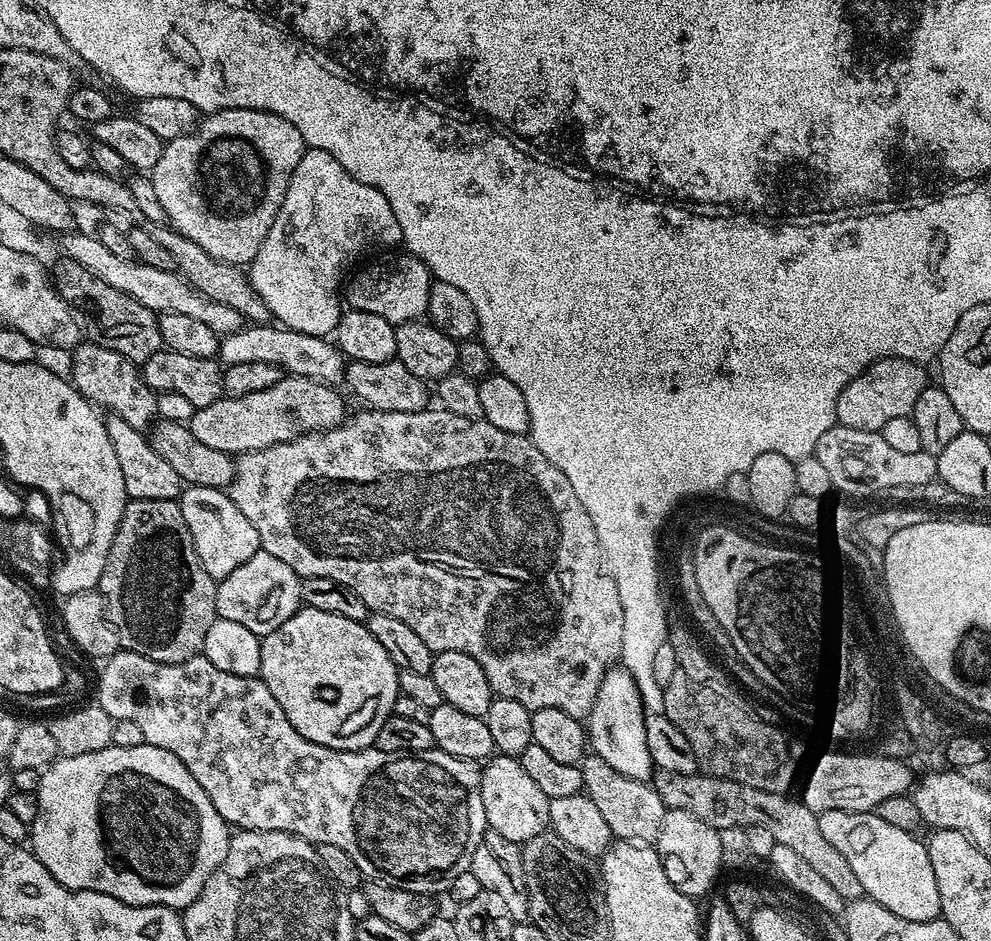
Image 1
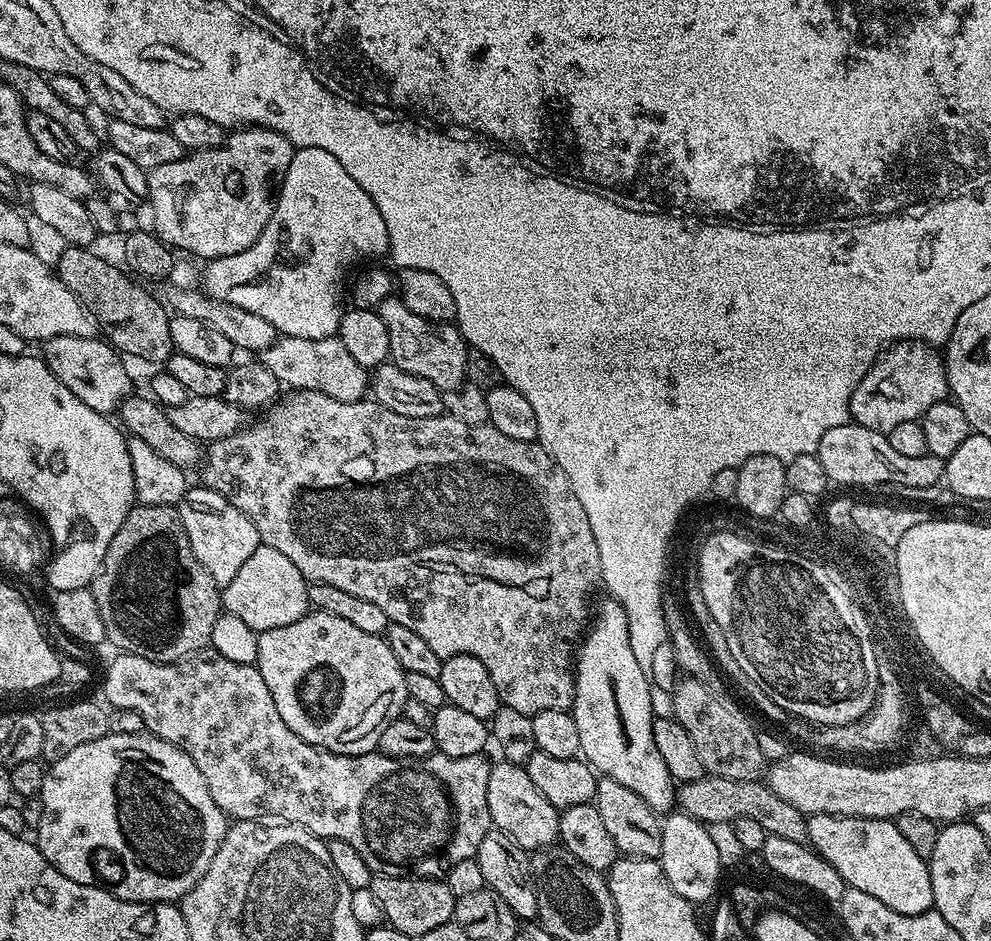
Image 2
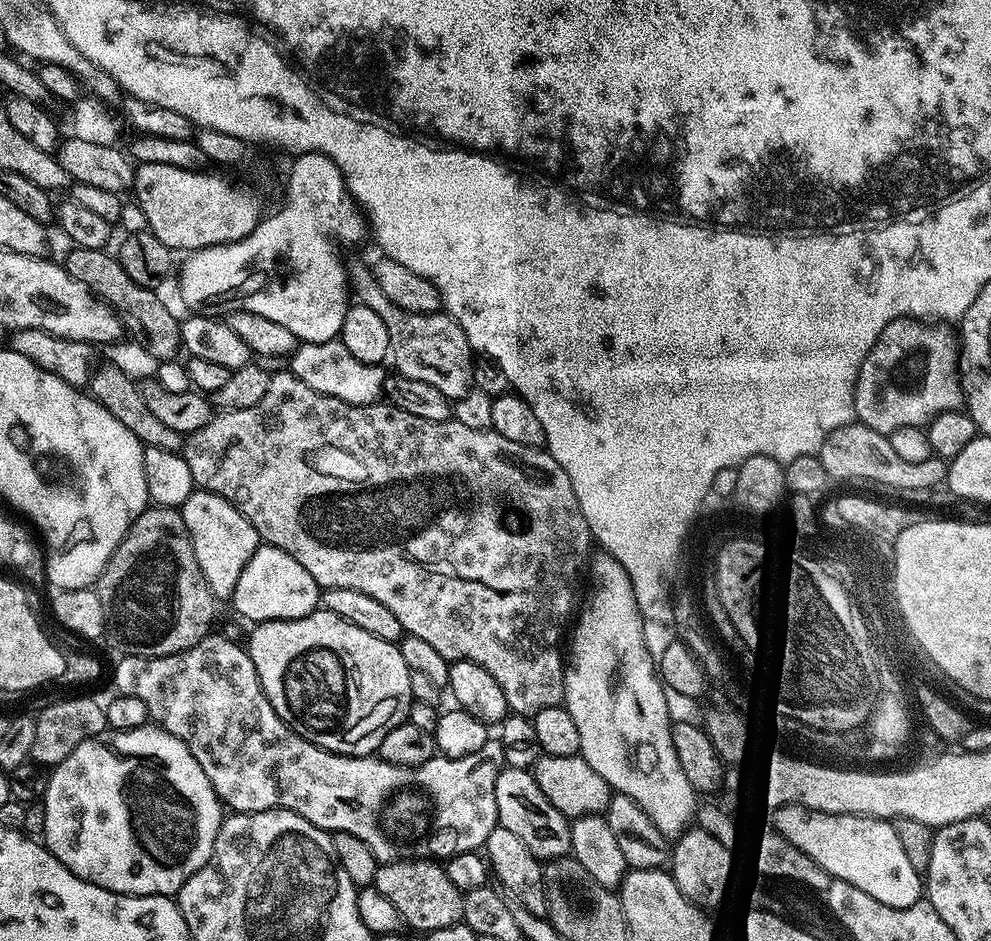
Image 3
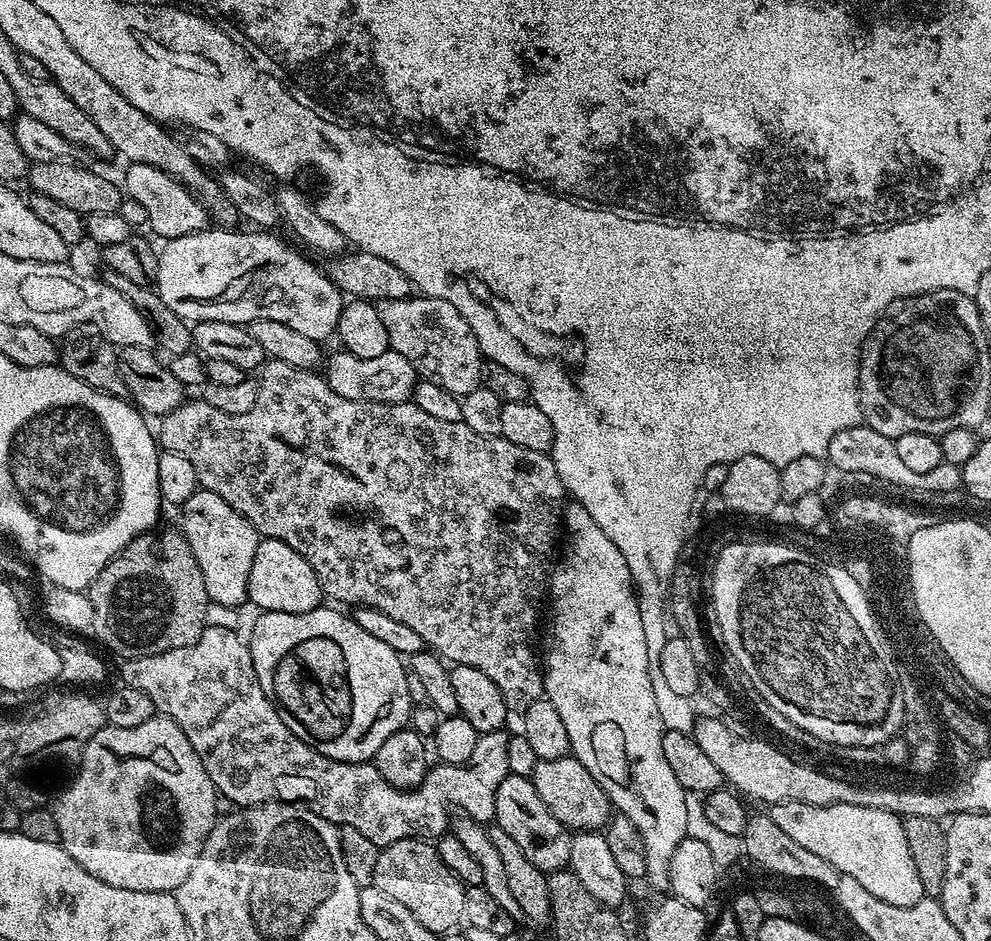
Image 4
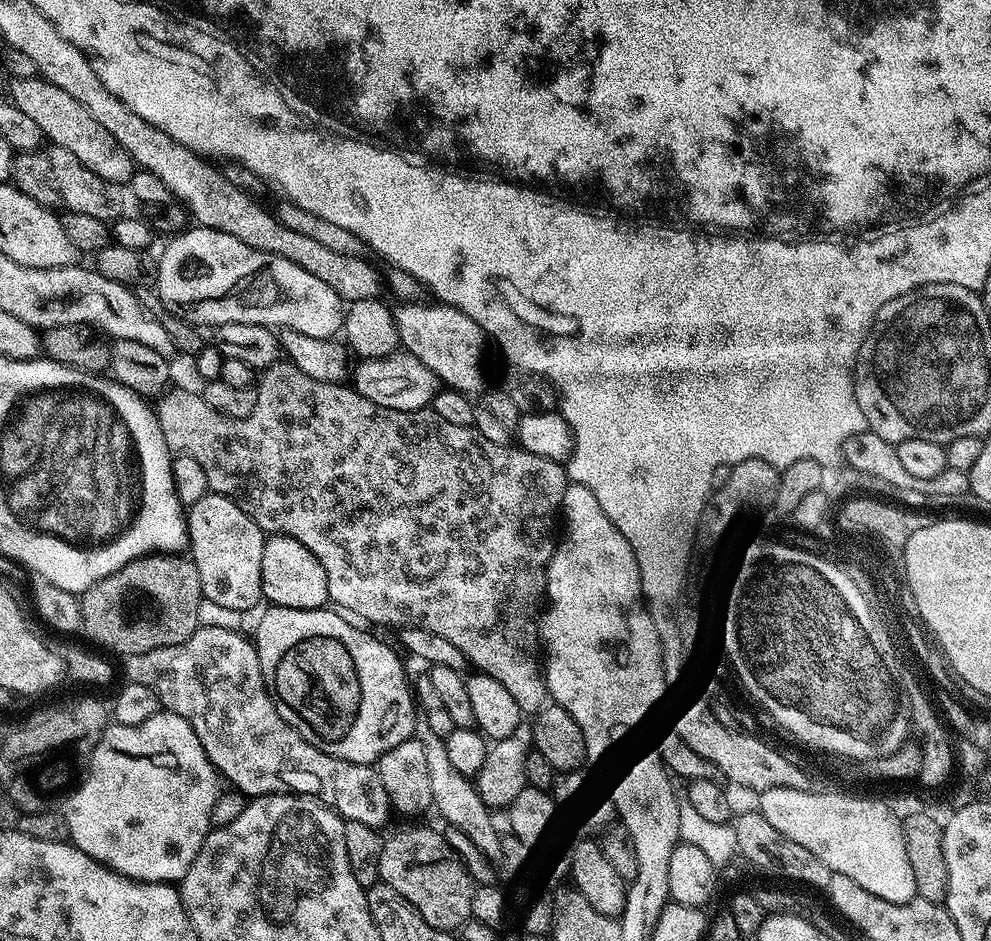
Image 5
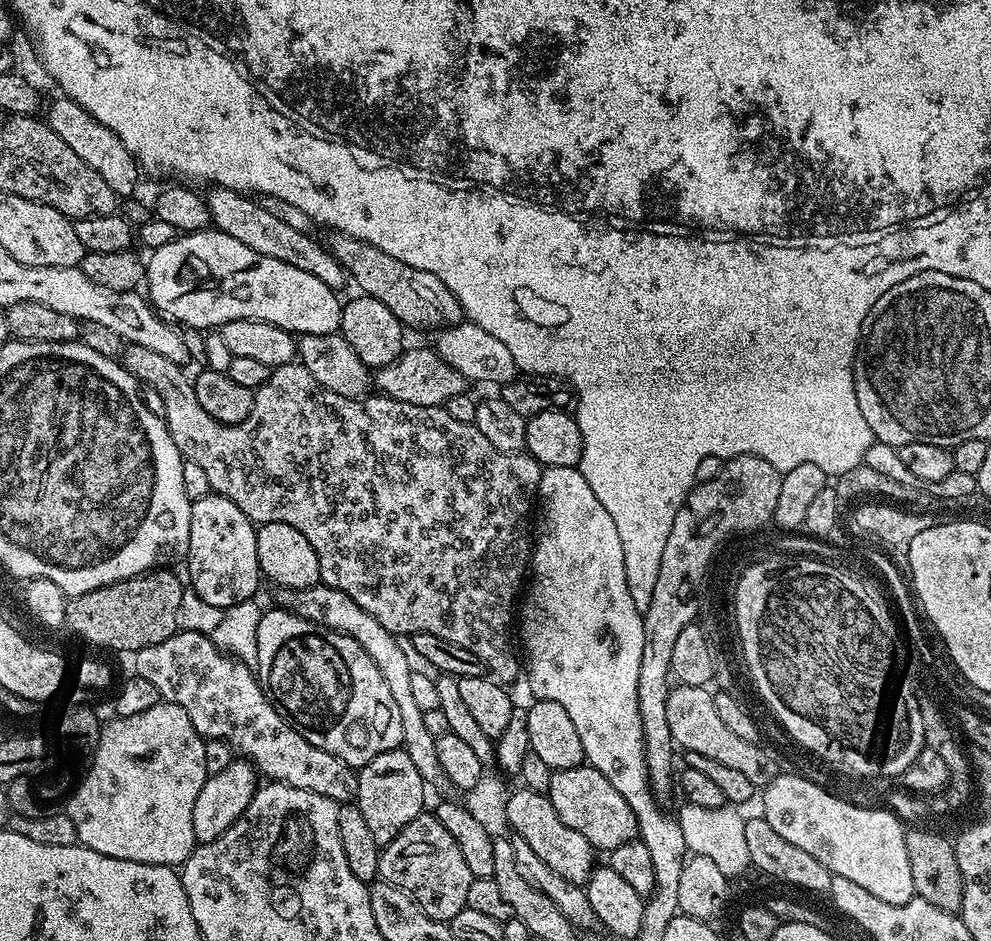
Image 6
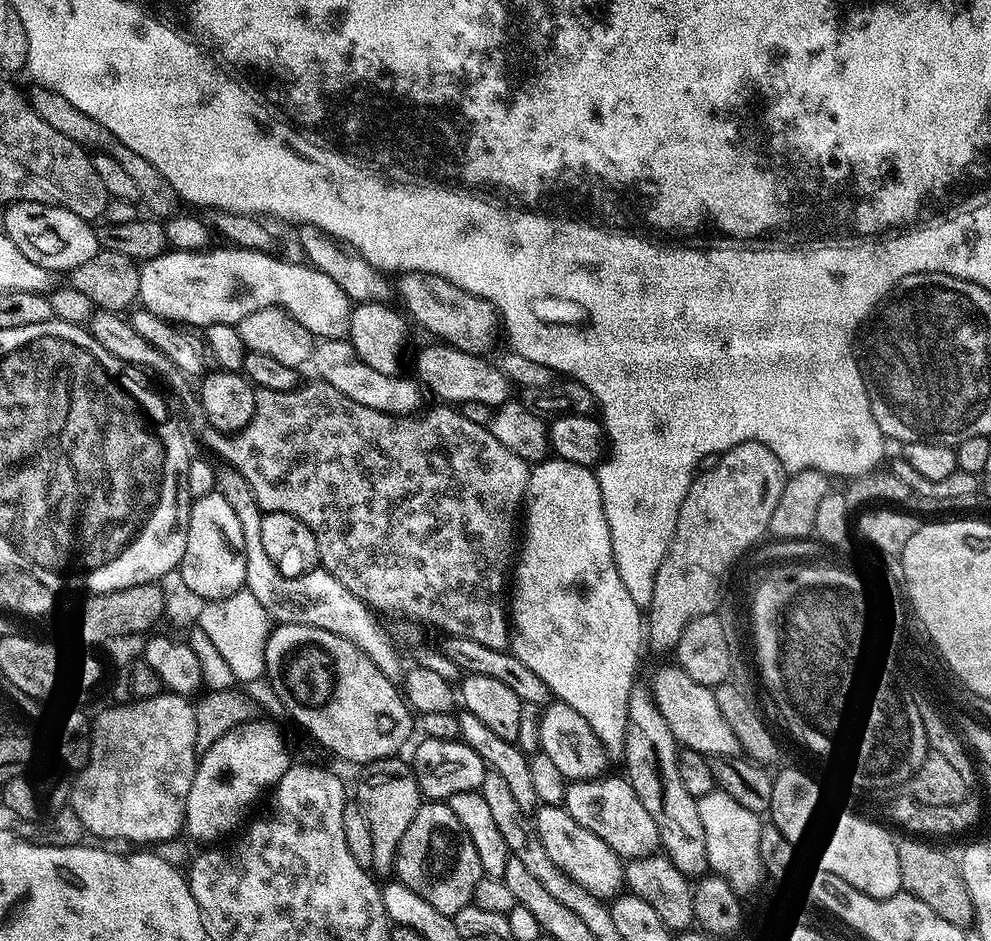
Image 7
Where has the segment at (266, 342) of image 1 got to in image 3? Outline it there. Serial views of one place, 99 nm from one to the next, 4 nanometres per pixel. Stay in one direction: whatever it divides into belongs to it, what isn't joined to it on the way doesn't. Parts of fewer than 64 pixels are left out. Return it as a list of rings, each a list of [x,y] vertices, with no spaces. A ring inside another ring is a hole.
[[[338,338],[324,343],[301,343],[292,354],[290,363],[290,371],[312,390],[322,393],[323,396],[350,402],[351,405],[377,403],[383,395],[388,377],[387,369],[383,365],[358,362]]]

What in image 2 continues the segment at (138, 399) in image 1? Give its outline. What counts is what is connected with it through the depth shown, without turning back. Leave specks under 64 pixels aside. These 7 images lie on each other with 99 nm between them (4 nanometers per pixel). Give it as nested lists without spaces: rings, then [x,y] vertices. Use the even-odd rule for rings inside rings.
[[[52,336],[43,341],[42,348],[44,365],[54,374],[54,378],[58,378],[58,382],[62,382],[62,386],[66,386],[74,398],[82,398],[90,410],[115,413],[133,391],[128,368],[124,365],[125,357],[107,339],[96,336]]]

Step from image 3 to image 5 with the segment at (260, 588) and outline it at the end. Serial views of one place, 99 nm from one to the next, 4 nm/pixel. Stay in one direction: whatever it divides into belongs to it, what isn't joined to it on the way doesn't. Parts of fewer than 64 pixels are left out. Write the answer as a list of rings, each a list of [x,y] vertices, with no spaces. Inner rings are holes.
[[[269,535],[264,541],[262,550],[262,590],[260,594],[265,601],[268,600],[269,605],[278,608],[325,607],[329,603],[326,570],[322,570],[322,562],[318,562],[318,558],[314,558],[314,554],[310,554],[310,550],[302,546],[302,542],[289,536]]]

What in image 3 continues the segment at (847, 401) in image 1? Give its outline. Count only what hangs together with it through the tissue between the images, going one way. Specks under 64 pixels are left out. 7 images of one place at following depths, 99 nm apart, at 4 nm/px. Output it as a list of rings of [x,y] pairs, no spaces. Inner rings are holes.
[[[899,316],[896,320],[890,321],[889,324],[885,326],[882,330],[882,334],[880,337],[876,339],[874,342],[874,346],[868,353],[866,354],[866,358],[862,362],[862,366],[860,367],[860,373],[858,374],[858,378],[856,379],[856,402],[854,405],[854,416],[859,423],[865,424],[866,426],[870,426],[870,430],[878,430],[879,432],[883,432],[885,434],[889,432],[893,432],[894,430],[898,430],[902,426],[918,426],[919,428],[924,428],[928,423],[931,422],[936,416],[940,414],[946,414],[947,412],[955,412],[957,409],[961,407],[965,403],[966,400],[966,389],[962,383],[962,340],[961,337],[958,335],[957,329],[955,327],[947,328],[949,326],[947,323],[944,322],[929,322],[926,320],[913,320],[910,316]]]

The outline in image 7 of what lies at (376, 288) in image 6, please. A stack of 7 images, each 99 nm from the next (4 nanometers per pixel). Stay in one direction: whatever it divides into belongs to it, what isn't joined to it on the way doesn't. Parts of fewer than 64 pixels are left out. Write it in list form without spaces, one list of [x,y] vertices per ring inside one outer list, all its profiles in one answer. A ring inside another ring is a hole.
[[[424,271],[401,273],[394,282],[394,292],[402,300],[405,313],[435,339],[464,352],[482,354],[498,330],[498,313],[488,300],[462,290],[441,275],[426,274]]]

